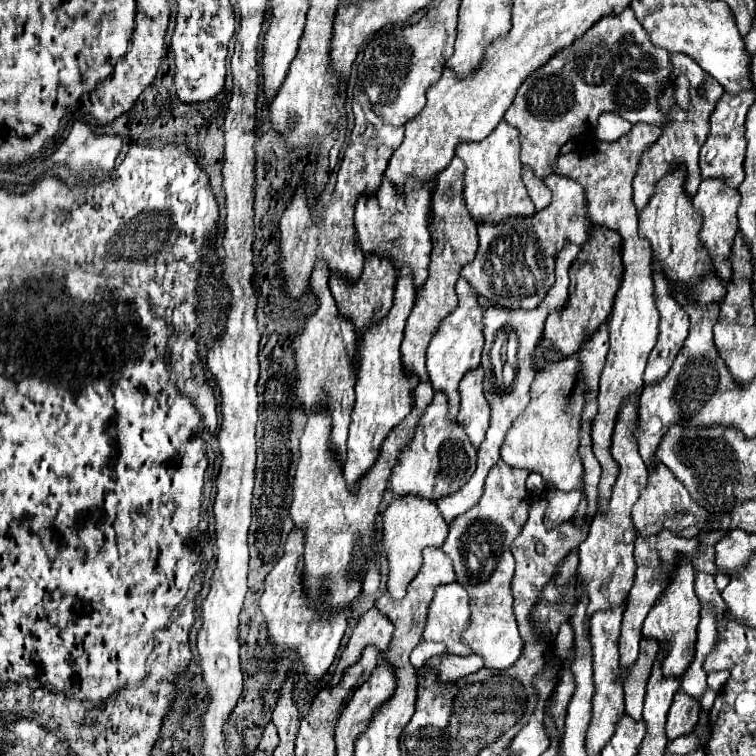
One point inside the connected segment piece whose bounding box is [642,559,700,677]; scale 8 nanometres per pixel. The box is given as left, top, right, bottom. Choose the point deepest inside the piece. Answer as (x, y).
(673, 620)

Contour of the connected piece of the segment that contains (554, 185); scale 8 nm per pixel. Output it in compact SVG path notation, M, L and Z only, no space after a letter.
M550 175L546 179L546 185L552 191L552 203L546 209L536 211L532 217L510 217L504 223L482 223L480 225L478 227L480 245L476 251L476 259L472 261L472 265L466 265L460 271L460 275L472 285L476 295L490 299L498 307L536 309L542 303L542 299L546 297L548 289L554 285L554 259L556 259L558 251L568 241L586 243L586 239L588 239L592 223L586 219L586 211L582 211L584 189L580 187L580 183L574 179L562 177L562 175Z

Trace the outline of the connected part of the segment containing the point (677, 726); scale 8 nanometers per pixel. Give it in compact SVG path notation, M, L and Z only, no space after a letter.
M682 689L676 691L672 707L668 711L668 721L666 721L666 737L672 741L680 735L686 735L694 731L698 723L698 713L700 713L700 703L686 695Z

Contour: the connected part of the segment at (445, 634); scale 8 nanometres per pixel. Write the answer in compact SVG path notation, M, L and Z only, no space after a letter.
M458 583L436 587L436 593L428 605L424 641L440 641L446 645L446 655L470 655L470 649L456 639L458 631L464 631L470 617L468 595Z

